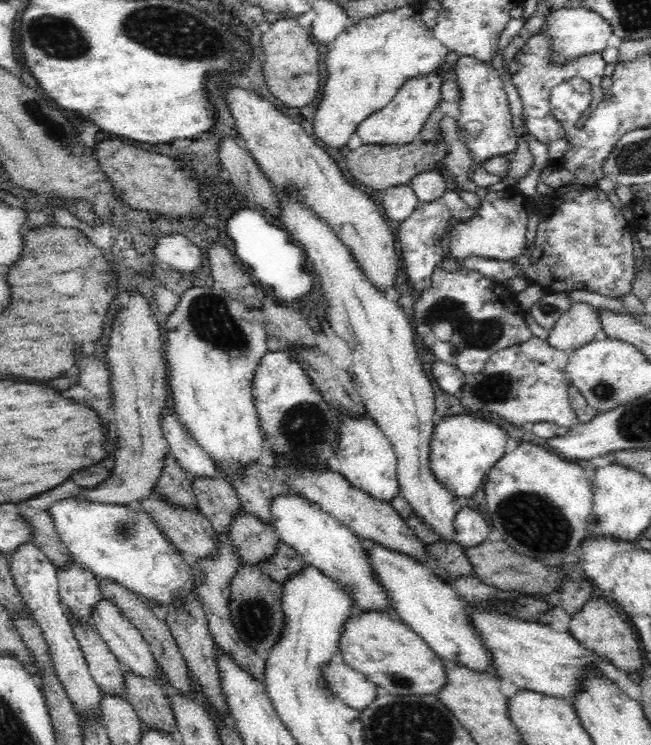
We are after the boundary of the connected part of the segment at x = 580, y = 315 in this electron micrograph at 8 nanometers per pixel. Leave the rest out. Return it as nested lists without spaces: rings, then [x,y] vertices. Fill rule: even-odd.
[[[574,302],[560,315],[545,339],[558,349],[572,352],[602,336],[602,332],[600,309],[588,302]]]

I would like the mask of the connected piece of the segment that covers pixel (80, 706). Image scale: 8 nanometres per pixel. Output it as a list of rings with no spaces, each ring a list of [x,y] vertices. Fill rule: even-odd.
[[[30,542],[8,555],[8,561],[10,561],[10,571],[14,575],[18,591],[24,597],[33,619],[42,629],[51,658],[51,666],[54,667],[56,677],[67,692],[68,699],[74,705],[77,716],[80,720],[91,720],[93,724],[96,724],[94,720],[97,720],[97,724],[103,724],[101,708],[103,692],[100,691],[89,672],[88,661],[84,657],[84,651],[80,648],[72,623],[66,614],[66,608],[59,597],[58,569],[42,552],[42,549]]]

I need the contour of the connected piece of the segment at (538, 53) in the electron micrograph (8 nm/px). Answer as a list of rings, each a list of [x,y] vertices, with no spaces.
[[[543,34],[532,35],[522,48],[516,52],[514,58],[508,63],[508,71],[511,81],[514,83],[517,93],[521,98],[523,106],[522,120],[526,131],[538,142],[550,145],[554,140],[564,138],[566,129],[562,121],[558,121],[552,113],[550,96],[552,90],[562,82],[566,82],[574,77],[580,77],[591,84],[591,102],[583,119],[587,119],[597,106],[604,102],[604,90],[600,87],[603,76],[606,76],[604,68],[607,62],[603,59],[602,53],[592,54],[592,56],[582,56],[570,64],[551,64],[549,62],[549,38]]]

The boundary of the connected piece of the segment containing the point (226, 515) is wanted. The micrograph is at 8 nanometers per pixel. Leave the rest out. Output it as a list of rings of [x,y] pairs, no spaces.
[[[217,476],[214,479],[210,478],[194,478],[192,490],[196,493],[196,500],[198,501],[198,511],[202,513],[215,528],[219,534],[227,534],[234,522],[234,518],[243,512],[242,503],[236,489],[232,487],[224,479]]]

